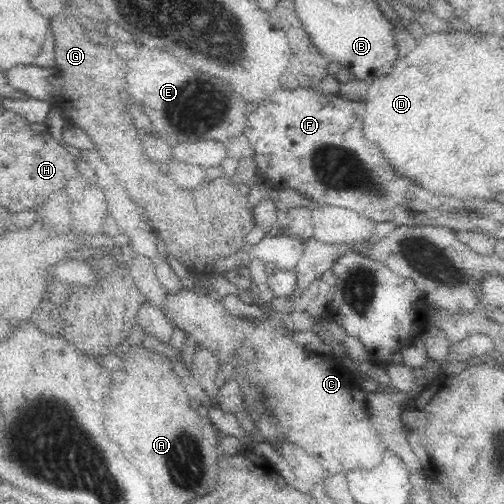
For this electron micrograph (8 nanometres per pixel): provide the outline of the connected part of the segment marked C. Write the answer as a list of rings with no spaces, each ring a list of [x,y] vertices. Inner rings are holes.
[[[182,290],[179,295],[166,294],[166,313],[174,326],[190,333],[199,346],[209,350],[221,368],[228,370],[242,393],[244,414],[252,422],[258,439],[277,448],[279,441],[300,446],[328,474],[346,474],[352,470],[372,470],[384,460],[384,444],[369,419],[366,392],[359,384],[354,368],[328,354],[309,352],[294,341],[293,332],[284,325],[281,316],[267,309],[264,317],[235,317],[228,313],[220,299],[213,294],[198,295]],[[245,344],[252,352],[251,359],[236,355],[236,348]]]

